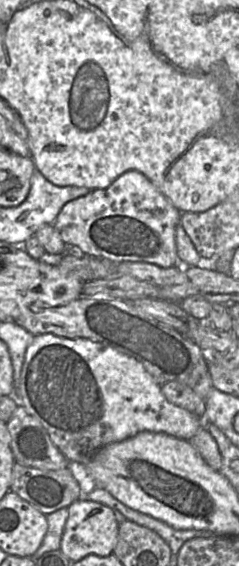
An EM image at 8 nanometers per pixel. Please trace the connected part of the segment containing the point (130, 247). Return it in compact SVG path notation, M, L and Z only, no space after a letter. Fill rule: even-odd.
M127 171L104 189L66 203L53 225L63 241L84 254L113 262L145 262L162 268L178 265L176 228L181 211L142 173Z

